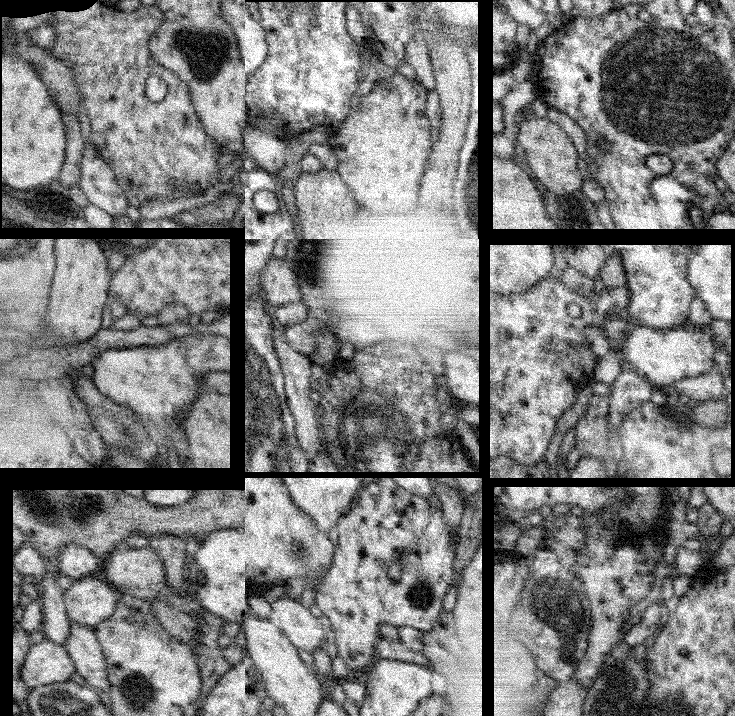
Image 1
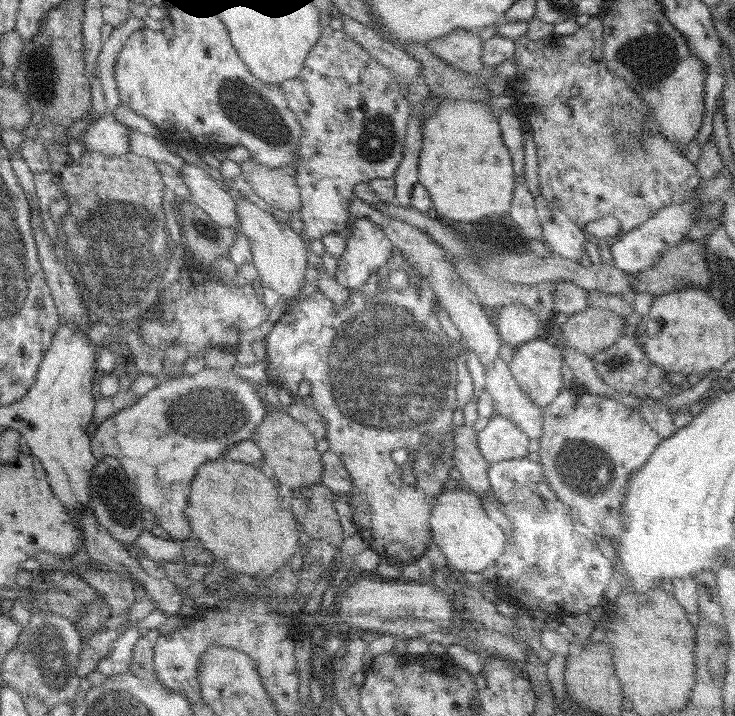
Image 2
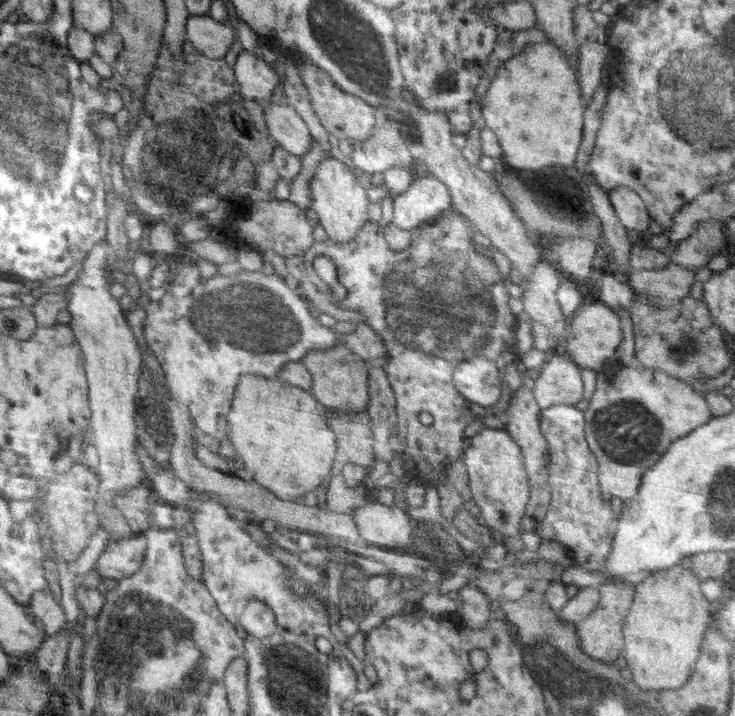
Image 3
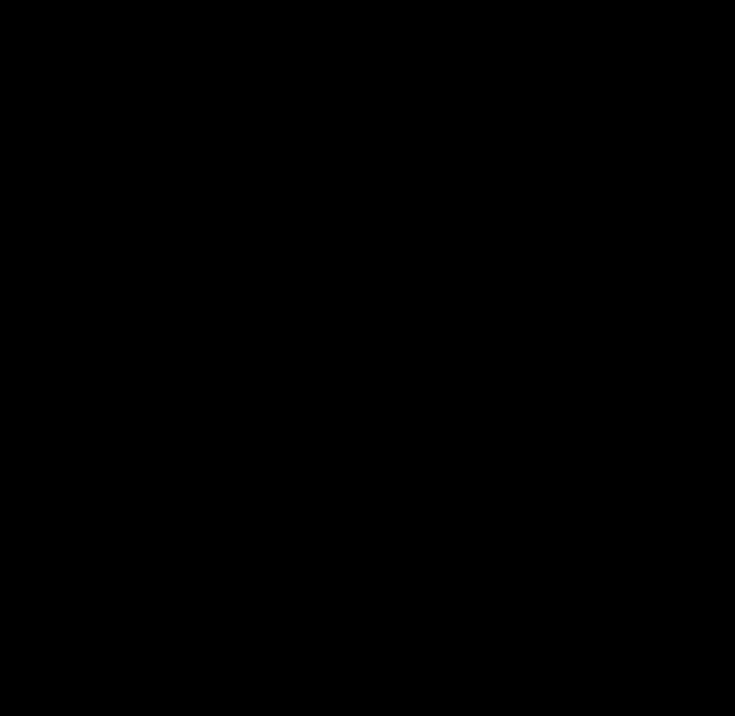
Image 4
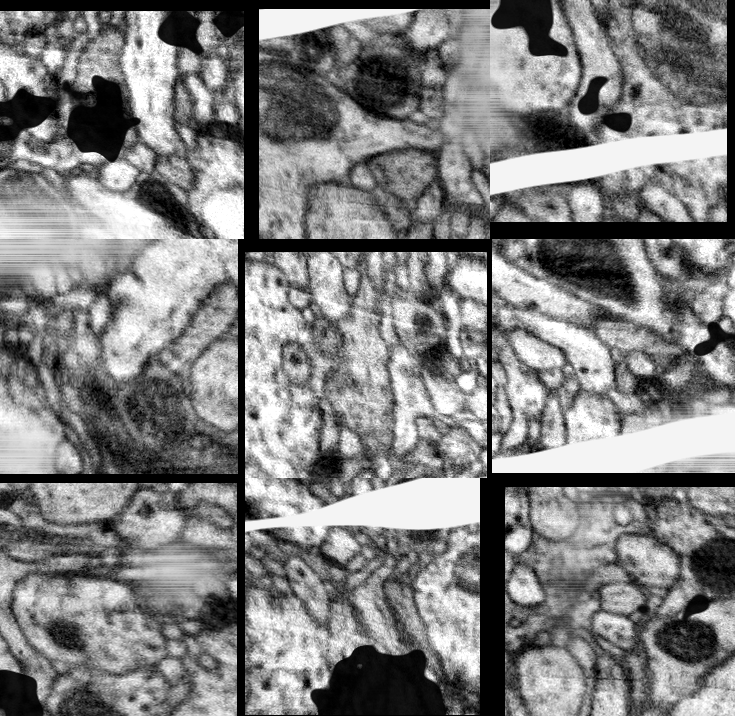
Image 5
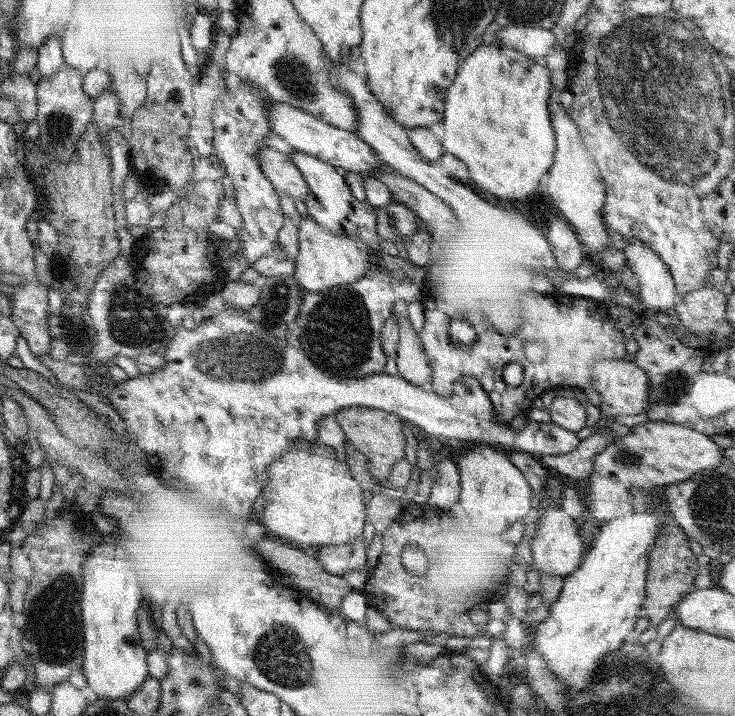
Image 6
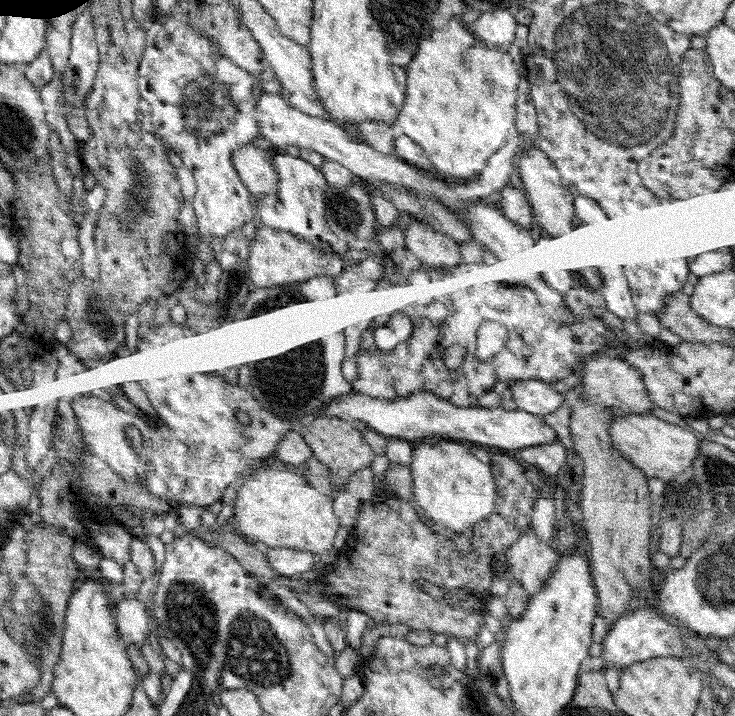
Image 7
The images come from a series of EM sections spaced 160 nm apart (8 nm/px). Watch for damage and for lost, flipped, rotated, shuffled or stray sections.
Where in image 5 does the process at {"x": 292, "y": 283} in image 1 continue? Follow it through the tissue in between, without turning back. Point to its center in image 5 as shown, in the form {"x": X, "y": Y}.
{"x": 326, "y": 274}

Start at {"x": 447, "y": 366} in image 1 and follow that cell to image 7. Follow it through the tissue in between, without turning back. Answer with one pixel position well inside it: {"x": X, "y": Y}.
{"x": 255, "y": 167}

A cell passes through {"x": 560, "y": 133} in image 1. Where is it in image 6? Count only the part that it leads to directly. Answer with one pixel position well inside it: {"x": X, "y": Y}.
{"x": 380, "y": 436}

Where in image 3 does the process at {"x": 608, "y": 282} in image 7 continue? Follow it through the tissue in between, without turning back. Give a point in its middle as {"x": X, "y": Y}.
{"x": 631, "y": 212}

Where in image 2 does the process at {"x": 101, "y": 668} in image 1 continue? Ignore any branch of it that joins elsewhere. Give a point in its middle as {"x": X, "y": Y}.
{"x": 510, "y": 401}

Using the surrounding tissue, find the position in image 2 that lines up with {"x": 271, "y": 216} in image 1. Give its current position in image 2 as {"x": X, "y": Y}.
{"x": 525, "y": 703}

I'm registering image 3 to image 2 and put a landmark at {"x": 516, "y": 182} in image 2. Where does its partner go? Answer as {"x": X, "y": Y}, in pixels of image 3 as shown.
{"x": 588, "y": 139}

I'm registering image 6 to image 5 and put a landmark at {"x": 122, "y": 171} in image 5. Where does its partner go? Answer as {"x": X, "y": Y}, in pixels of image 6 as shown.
{"x": 63, "y": 690}

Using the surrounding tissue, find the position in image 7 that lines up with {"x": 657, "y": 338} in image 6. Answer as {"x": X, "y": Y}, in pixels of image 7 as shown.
{"x": 612, "y": 330}

